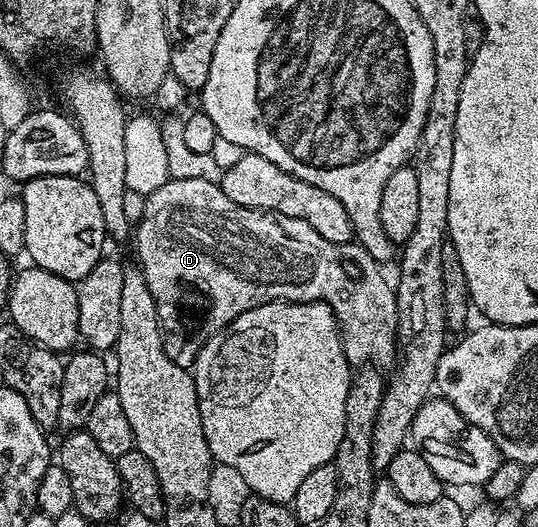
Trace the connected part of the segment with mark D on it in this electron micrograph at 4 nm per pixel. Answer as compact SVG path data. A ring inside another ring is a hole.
M170 178L168 183L163 184L159 189L155 189L145 196L145 208L143 217L135 223L135 239L137 235L137 256L136 262L141 268L147 281L147 289L151 289L151 297L155 297L155 309L157 319L161 323L161 340L165 346L167 357L175 361L175 365L192 368L198 353L203 349L203 345L214 335L224 331L225 326L235 321L243 313L255 309L264 303L325 303L333 311L337 319L337 325L341 329L341 344L345 350L347 361L351 365L382 365L381 363L392 364L398 354L397 346L397 293L392 282L385 280L382 264L377 263L363 249L361 244L354 241L352 243L332 243L327 241L327 237L319 237L307 221L299 221L295 217L279 215L275 211L260 211L254 207L244 207L235 205L227 193L221 191L217 183L207 180L177 180Z

